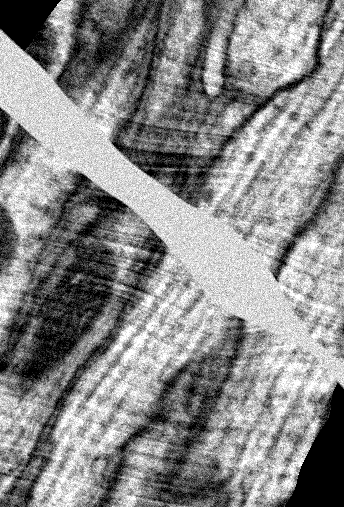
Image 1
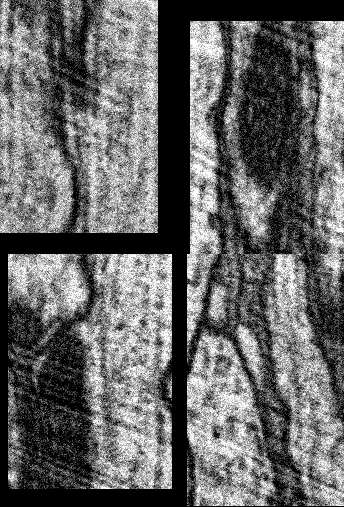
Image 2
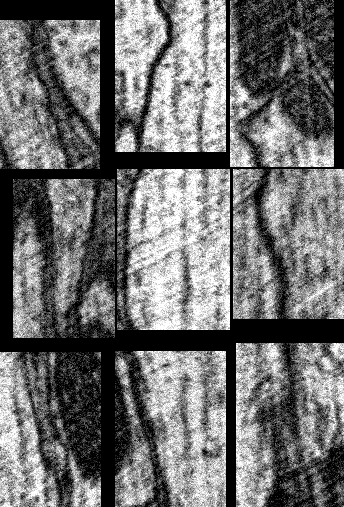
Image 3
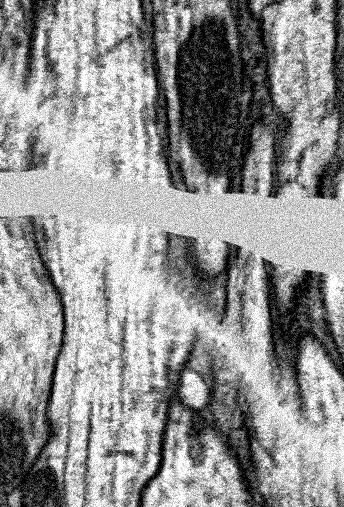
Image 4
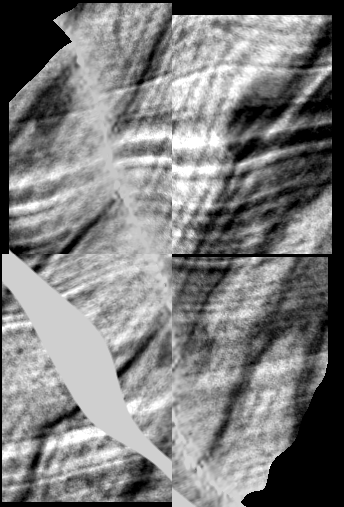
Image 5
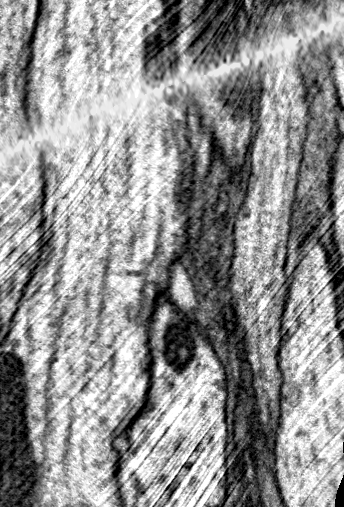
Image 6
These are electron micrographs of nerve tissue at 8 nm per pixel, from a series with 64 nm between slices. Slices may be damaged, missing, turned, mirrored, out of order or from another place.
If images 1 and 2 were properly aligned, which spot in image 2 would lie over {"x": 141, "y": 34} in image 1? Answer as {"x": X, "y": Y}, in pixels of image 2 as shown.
{"x": 338, "y": 343}

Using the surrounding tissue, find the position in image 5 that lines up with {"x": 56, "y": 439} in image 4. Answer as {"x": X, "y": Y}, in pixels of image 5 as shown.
{"x": 12, "y": 313}

